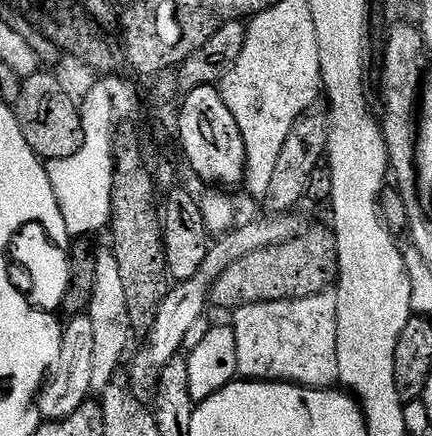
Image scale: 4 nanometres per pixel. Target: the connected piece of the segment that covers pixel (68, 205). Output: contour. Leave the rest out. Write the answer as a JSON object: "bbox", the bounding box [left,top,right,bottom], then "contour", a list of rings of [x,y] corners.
{"bbox":[46,125,116,238],"contour":[[[103,125],[99,129],[99,141],[88,140],[83,148],[77,151],[77,155],[46,162],[53,195],[57,195],[57,203],[61,207],[65,227],[72,238],[95,235],[98,229],[106,230],[111,224],[115,139],[116,134],[113,129],[111,133],[110,127]]]}

